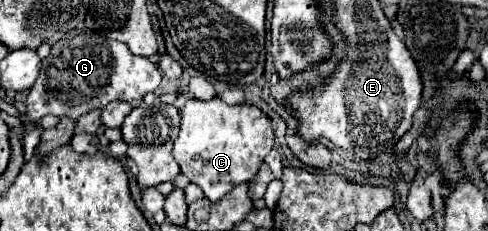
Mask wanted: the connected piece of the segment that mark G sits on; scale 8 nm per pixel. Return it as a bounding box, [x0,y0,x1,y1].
[27,32,161,124]

